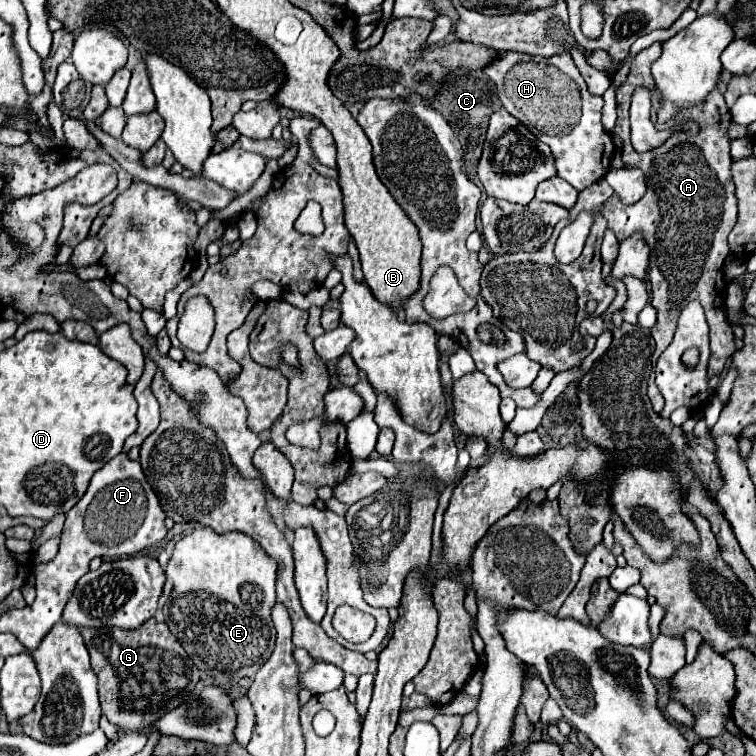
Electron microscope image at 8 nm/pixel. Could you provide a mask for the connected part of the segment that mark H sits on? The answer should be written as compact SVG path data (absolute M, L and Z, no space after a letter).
M507 51L501 53L501 57L491 63L485 73L495 81L503 107L517 117L541 143L551 147L558 177L571 183L577 191L583 191L605 177L617 147L601 123L603 99L589 95L587 85L569 53L541 57Z

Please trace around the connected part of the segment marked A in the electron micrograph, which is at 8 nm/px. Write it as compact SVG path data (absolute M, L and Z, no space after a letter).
M653 43L645 51L639 51L631 59L627 81L615 89L617 95L617 125L613 129L613 137L623 141L623 163L625 167L637 167L643 171L647 179L647 193L633 205L621 203L619 195L611 195L603 205L603 215L609 223L609 229L617 235L617 241L631 237L641 231L641 237L651 247L651 265L649 265L649 281L651 281L651 305L657 309L659 319L651 329L657 349L653 353L653 363L667 349L673 339L675 325L679 319L679 311L691 299L701 301L705 309L705 317L709 323L711 337L711 359L709 359L709 379L719 375L725 369L727 359L735 351L733 331L725 319L725 279L723 279L723 261L729 255L727 235L737 221L737 197L735 183L731 177L731 157L729 157L729 135L727 129L731 125L729 109L723 101L719 89L715 89L703 107L694 107L682 111L675 118L663 124L655 123L656 129L673 130L674 126L691 120L699 123L697 135L688 135L677 131L671 135L661 147L651 149L647 153L633 151L629 143L629 105L637 87L651 90L652 119L656 120L657 109L661 105L661 97L655 90L654 79L651 79L651 63L661 55L661 43Z

